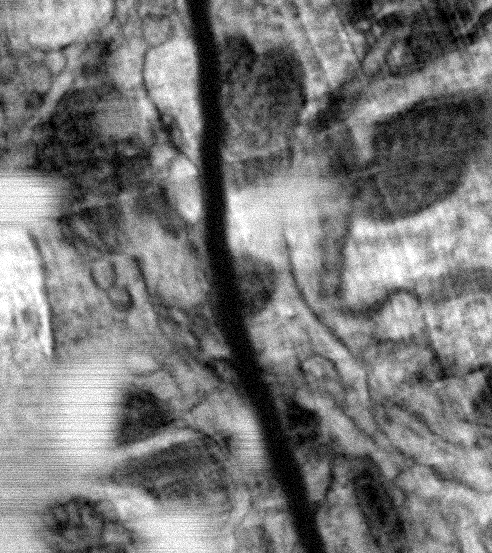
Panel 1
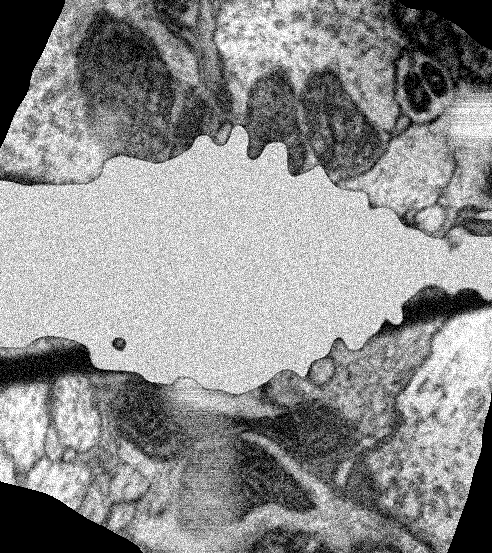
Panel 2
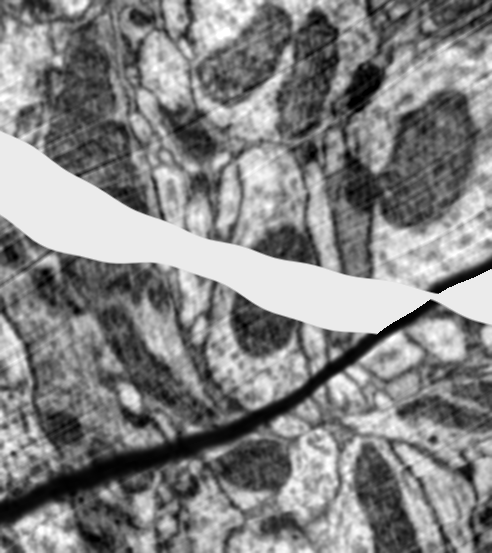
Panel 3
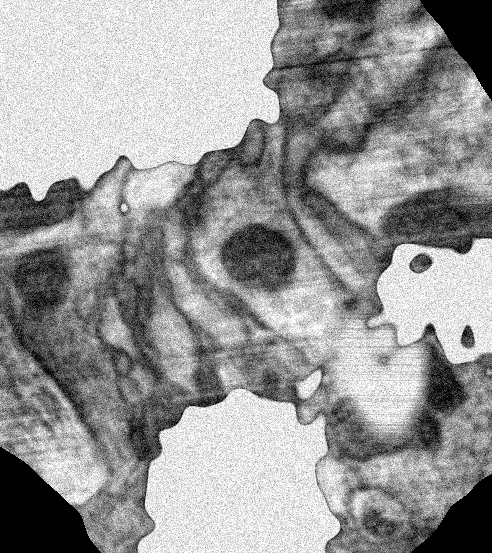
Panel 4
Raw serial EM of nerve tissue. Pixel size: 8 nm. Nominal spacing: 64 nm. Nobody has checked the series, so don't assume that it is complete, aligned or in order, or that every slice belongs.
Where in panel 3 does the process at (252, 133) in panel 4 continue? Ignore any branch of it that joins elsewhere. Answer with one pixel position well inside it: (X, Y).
(345, 393)

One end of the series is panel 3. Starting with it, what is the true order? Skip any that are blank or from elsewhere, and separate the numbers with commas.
3, 4, 1, 2

